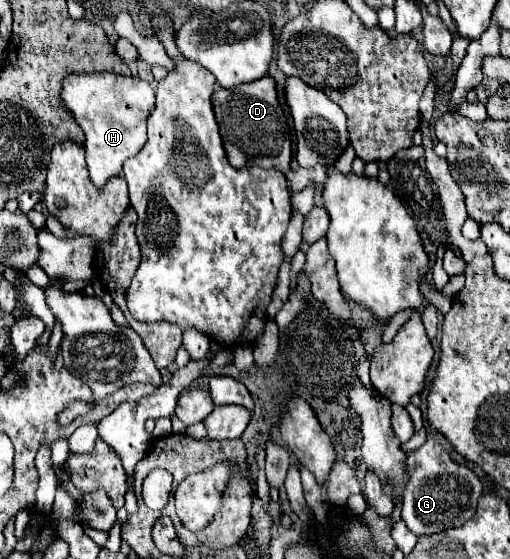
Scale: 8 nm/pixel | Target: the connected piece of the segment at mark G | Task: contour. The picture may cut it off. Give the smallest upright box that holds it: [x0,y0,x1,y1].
[402,434,482,536]

